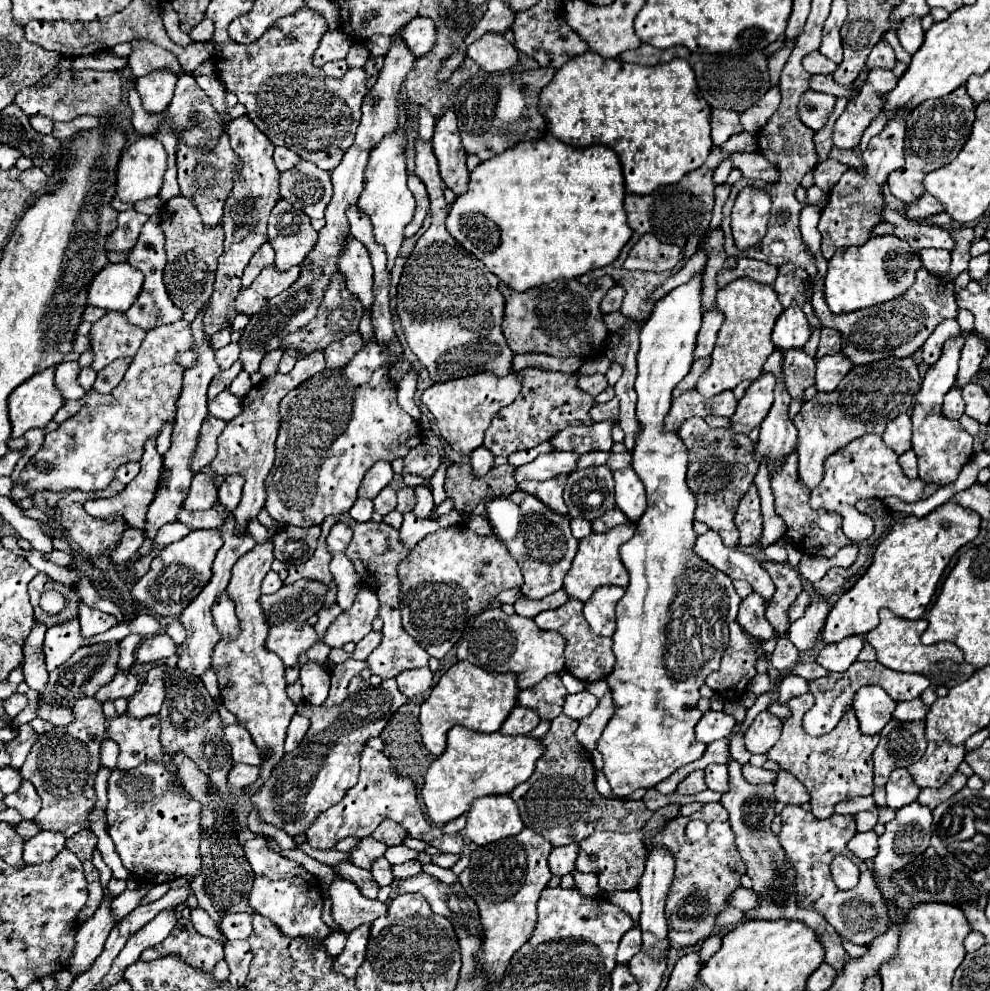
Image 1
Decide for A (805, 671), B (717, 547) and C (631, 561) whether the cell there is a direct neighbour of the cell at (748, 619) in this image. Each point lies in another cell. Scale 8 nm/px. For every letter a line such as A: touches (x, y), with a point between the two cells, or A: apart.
A: apart
B: touches (759, 596)
C: touches (738, 609)

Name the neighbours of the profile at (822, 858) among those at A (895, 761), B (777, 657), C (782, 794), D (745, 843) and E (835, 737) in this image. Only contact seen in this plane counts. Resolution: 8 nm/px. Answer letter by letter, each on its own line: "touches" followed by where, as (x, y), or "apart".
A: apart
B: apart
C: touches (793, 803)
D: touches (795, 892)
E: touches (820, 818)

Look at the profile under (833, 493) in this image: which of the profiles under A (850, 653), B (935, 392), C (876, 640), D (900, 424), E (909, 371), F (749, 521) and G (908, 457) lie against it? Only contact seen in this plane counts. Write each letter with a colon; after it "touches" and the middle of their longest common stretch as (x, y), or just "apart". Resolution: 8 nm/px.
A: apart
B: touches (922, 479)
C: apart
D: touches (888, 446)
E: touches (836, 451)
F: apart
G: touches (903, 469)

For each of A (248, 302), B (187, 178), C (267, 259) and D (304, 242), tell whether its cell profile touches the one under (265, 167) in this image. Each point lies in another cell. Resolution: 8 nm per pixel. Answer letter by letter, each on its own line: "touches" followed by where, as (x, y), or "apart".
A: touches (235, 300)
B: touches (235, 172)
C: touches (249, 262)
D: touches (268, 218)

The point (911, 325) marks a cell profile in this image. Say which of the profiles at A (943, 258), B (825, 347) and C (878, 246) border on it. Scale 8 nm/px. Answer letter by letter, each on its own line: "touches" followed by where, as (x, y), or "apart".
A: touches (940, 277)
B: touches (837, 331)
C: touches (870, 305)

